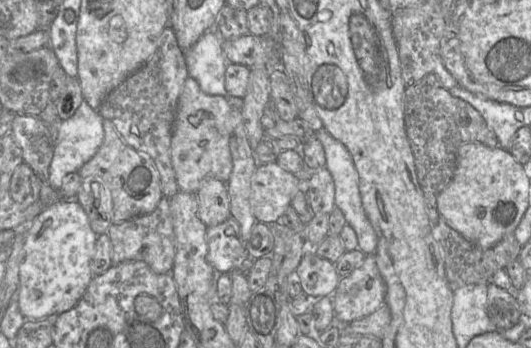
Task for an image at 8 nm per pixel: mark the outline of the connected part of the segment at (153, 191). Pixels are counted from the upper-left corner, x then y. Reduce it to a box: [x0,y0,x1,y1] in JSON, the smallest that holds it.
[77,119,163,224]

